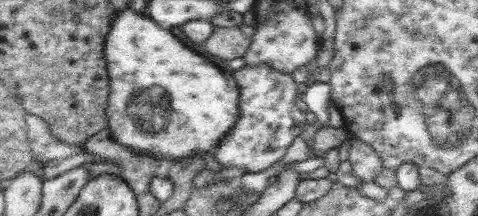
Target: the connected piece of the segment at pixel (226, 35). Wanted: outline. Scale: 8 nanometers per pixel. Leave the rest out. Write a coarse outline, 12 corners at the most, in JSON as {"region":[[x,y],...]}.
{"region":[[216,26],[206,54],[231,61],[246,55],[251,40],[240,27]]}

